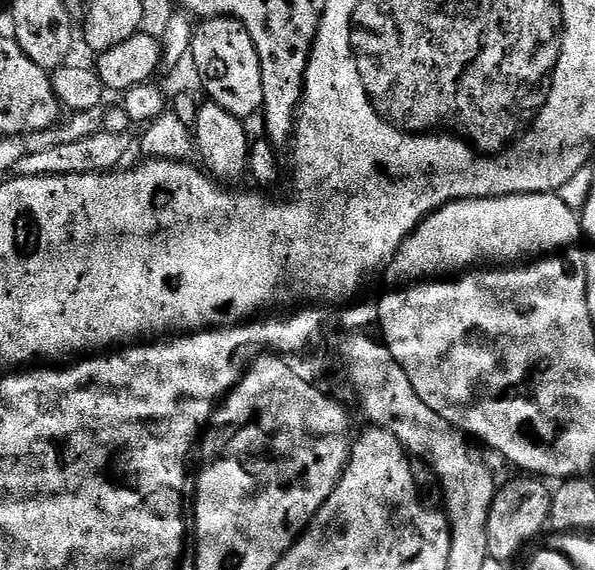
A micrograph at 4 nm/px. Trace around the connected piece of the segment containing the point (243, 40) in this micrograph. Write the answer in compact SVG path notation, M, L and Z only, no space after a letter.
M206 19L196 24L193 33L195 63L202 78L204 94L217 103L228 115L246 117L262 110L263 77L259 65L259 53L237 19Z

